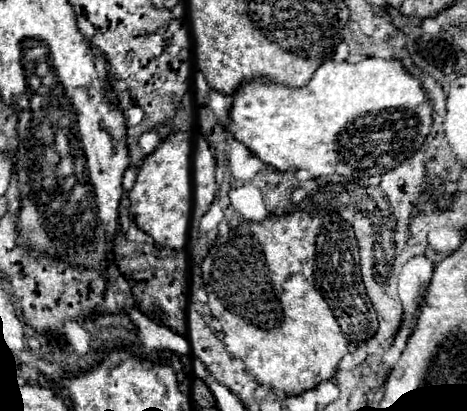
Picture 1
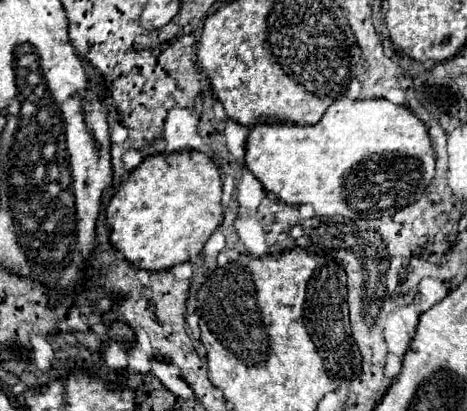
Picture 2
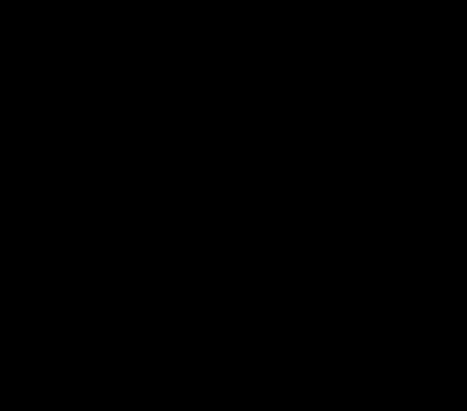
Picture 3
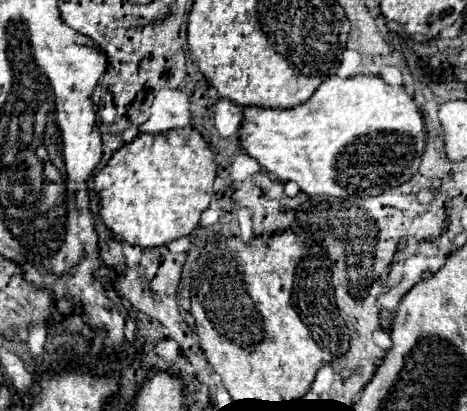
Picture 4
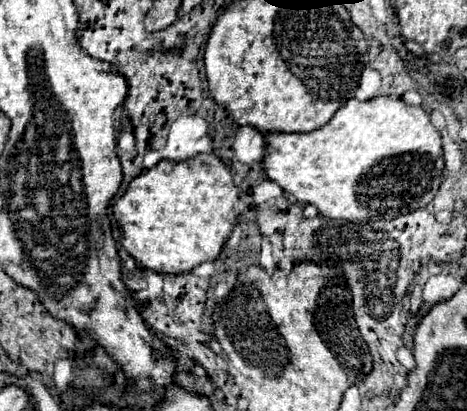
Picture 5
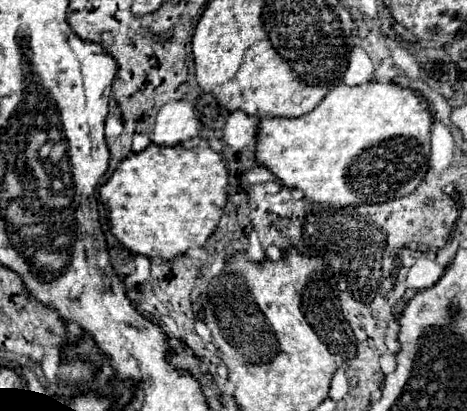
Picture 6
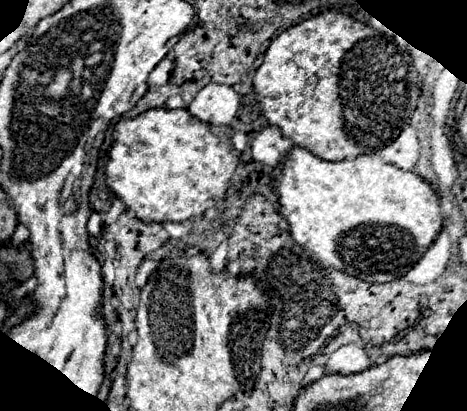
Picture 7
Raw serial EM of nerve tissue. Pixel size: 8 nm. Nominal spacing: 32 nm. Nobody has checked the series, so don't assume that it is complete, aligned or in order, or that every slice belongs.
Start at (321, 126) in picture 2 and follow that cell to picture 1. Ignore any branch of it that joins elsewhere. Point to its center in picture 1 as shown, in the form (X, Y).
(359, 120)

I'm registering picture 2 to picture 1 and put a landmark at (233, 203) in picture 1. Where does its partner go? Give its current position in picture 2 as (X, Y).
(235, 231)

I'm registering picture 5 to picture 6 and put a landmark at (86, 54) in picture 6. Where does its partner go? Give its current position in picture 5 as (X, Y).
(98, 72)

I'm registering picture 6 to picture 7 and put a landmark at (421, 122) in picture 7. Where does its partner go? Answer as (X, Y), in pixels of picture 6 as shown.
(362, 35)

